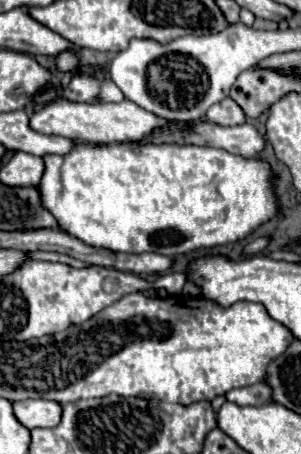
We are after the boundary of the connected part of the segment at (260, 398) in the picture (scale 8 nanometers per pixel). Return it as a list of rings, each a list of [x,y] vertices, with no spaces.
[[[258,382],[258,384],[228,392],[226,400],[238,406],[262,406],[262,404],[272,402],[272,388],[268,386],[268,382]]]

